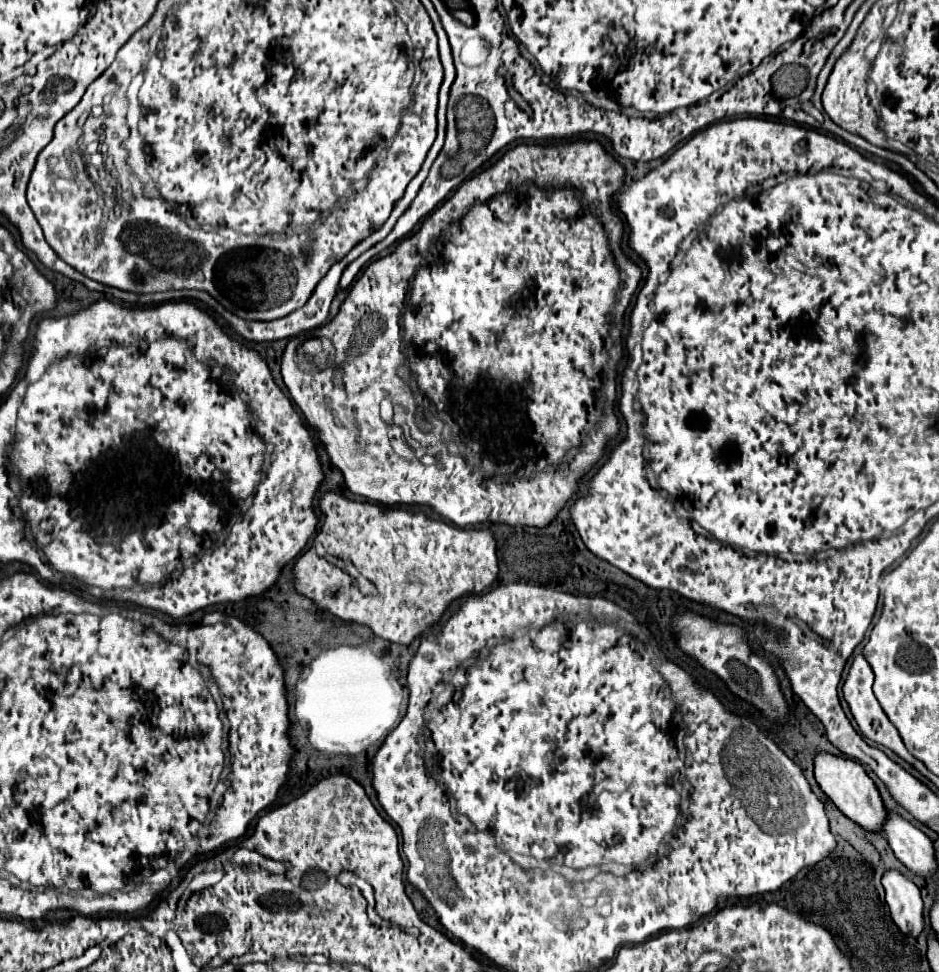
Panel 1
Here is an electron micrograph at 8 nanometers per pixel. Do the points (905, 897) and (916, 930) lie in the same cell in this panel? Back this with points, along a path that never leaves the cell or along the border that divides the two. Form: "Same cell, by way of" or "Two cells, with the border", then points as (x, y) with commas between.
Same cell, by way of (909, 914)

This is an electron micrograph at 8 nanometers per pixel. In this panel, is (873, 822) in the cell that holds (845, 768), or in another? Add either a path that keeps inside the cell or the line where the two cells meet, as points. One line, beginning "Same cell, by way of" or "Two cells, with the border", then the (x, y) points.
Same cell, by way of (855, 795)

